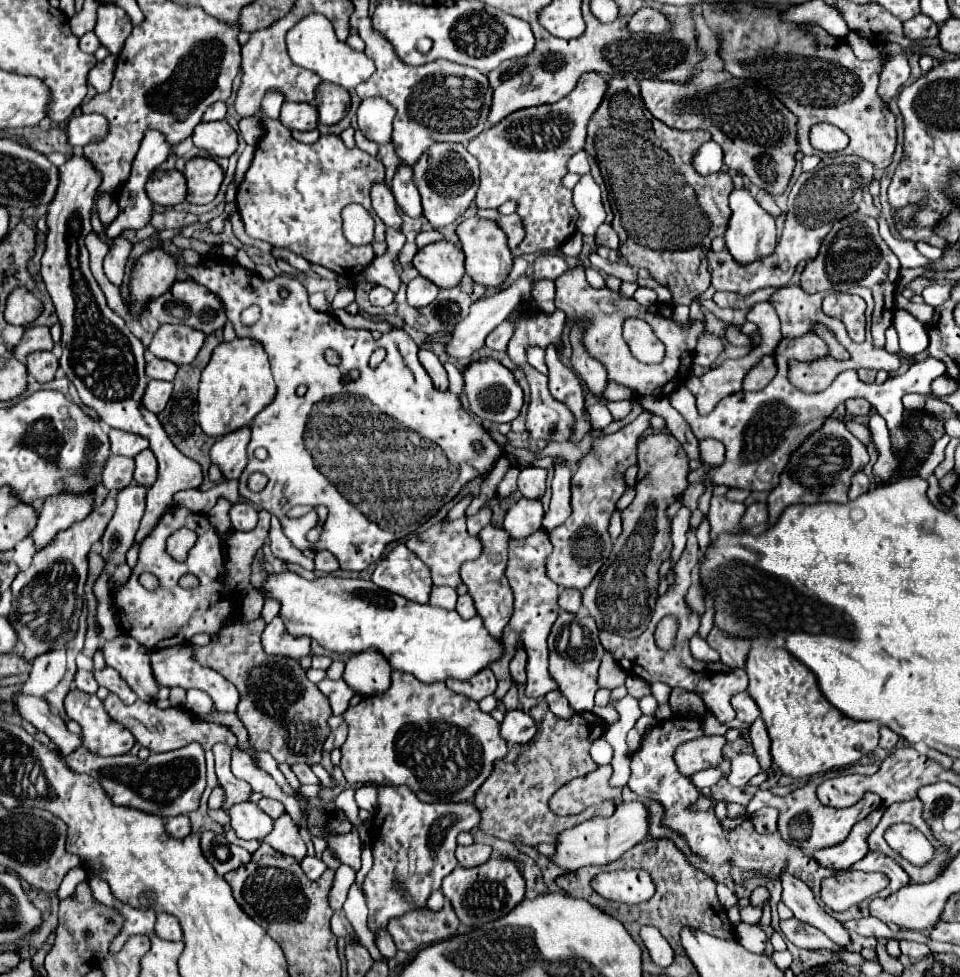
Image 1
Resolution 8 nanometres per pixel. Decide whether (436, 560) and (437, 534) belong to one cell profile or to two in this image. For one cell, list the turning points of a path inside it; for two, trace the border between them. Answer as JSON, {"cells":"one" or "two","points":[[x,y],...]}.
{"cells":"one","points":[[439,547]]}

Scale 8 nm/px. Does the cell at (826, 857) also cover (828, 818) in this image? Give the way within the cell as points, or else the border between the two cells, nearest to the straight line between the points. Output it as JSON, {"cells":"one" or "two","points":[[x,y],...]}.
{"cells":"two","points":[[813,852],[818,849],[839,845],[848,837],[856,823],[865,819],[872,811],[882,807]]}

